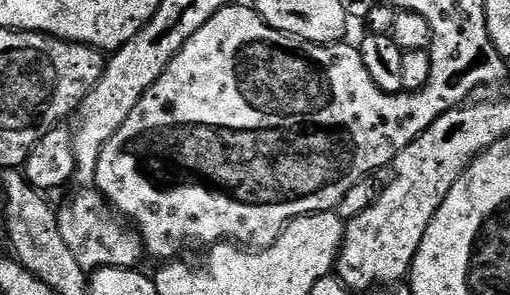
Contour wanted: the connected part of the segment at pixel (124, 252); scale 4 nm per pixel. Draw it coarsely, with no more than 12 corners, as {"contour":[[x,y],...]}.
{"contour":[[101,192],[57,209],[60,235],[90,274],[137,269],[138,229]]}

